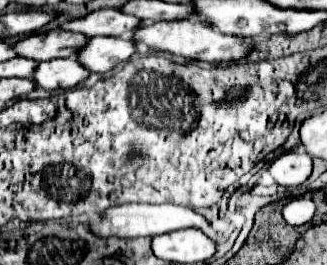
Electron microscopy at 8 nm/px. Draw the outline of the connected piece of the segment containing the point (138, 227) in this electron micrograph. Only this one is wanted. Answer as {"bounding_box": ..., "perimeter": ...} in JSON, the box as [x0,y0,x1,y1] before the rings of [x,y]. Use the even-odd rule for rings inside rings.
{"bounding_box":[90,203,218,241],"perimeter":[[[128,203],[120,207],[110,207],[104,211],[102,219],[98,223],[90,223],[90,231],[96,237],[120,237],[120,239],[132,239],[132,237],[154,237],[186,227],[196,227],[196,229],[206,229],[206,235],[212,241],[218,241],[218,233],[210,227],[210,223],[196,213],[190,207],[178,207],[178,205],[144,205],[144,203]]]}

